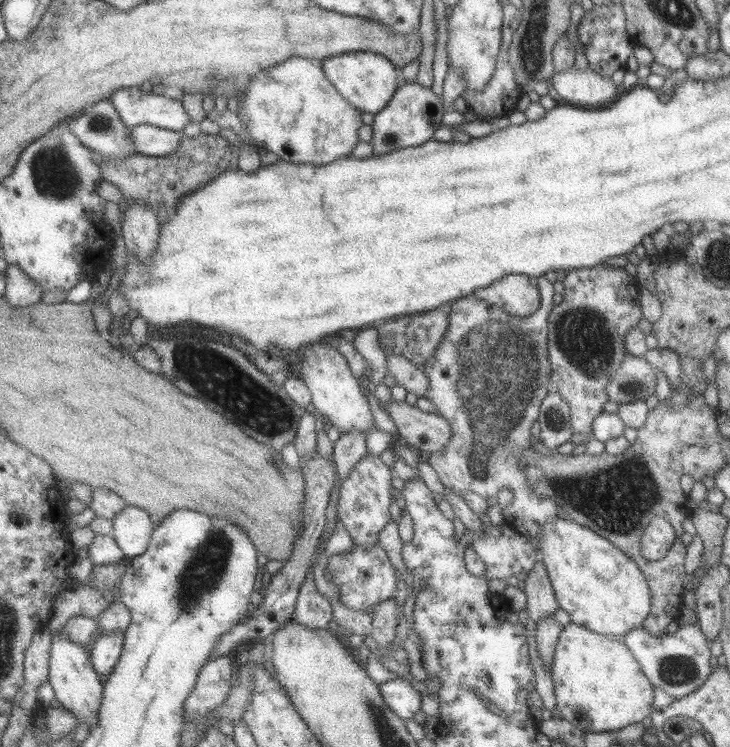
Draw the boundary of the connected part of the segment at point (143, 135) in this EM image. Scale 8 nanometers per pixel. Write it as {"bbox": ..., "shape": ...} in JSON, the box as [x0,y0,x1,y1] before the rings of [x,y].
{"bbox":[133,124,182,156],"shape":[[[152,124],[133,126],[137,153],[147,156],[169,156],[182,146],[182,132],[159,128]]]}

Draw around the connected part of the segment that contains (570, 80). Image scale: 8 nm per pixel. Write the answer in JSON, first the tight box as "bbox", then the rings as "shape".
{"bbox":[547,66,620,107],"shape":[[[572,66],[554,73],[547,84],[559,101],[576,106],[606,107],[620,94],[611,78],[603,78],[588,67],[579,71]]]}

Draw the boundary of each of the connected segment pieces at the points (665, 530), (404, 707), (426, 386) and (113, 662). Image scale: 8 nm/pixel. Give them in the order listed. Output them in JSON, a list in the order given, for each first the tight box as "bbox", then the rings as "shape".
[{"bbox":[640,516,673,560],"shape":[[[653,516],[642,530],[640,538],[641,554],[649,560],[659,560],[665,556],[673,544],[673,527],[667,519]]]},{"bbox":[380,678,421,719],"shape":[[[402,678],[381,683],[380,688],[387,705],[404,719],[412,719],[421,708],[421,694]]]},{"bbox":[388,355,430,397],"shape":[[[388,355],[388,372],[395,382],[402,385],[408,394],[425,397],[430,391],[430,380],[423,366],[399,355]]]},{"bbox":[90,631,124,675],"shape":[[[124,631],[99,633],[90,646],[91,660],[99,675],[113,674],[124,651]]]}]

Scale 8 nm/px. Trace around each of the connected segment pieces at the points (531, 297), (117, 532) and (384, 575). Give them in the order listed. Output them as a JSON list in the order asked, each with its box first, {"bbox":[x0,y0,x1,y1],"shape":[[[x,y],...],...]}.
[{"bbox":[474,274,539,318],"shape":[[[506,274],[485,288],[474,290],[474,295],[489,304],[497,305],[510,316],[527,318],[539,306],[538,277]]]},{"bbox":[113,505,156,557],"shape":[[[127,505],[114,518],[113,536],[127,557],[138,557],[148,549],[156,526],[145,509]]]},{"bbox":[325,543,397,611],"shape":[[[379,543],[370,547],[355,544],[354,548],[344,553],[334,554],[329,558],[325,576],[340,591],[341,600],[358,611],[369,610],[376,604],[395,595],[397,590],[397,569],[391,564],[388,552]]]}]

